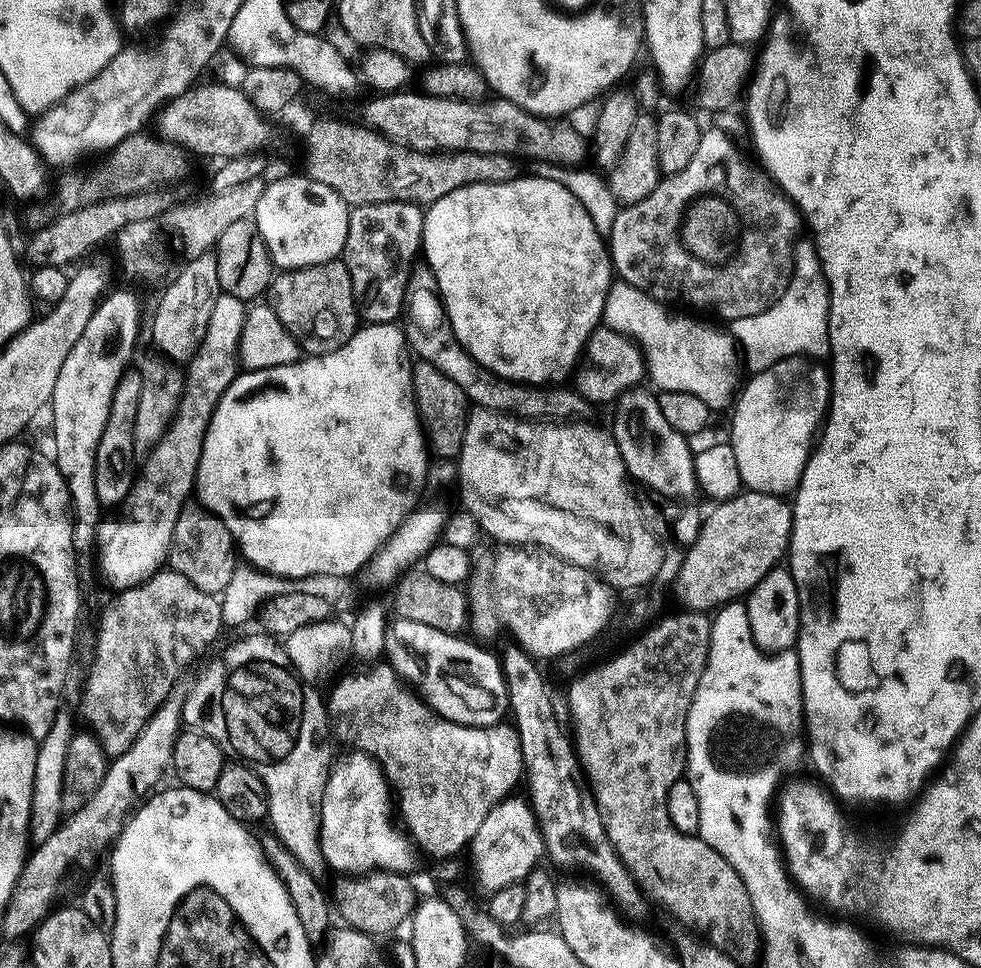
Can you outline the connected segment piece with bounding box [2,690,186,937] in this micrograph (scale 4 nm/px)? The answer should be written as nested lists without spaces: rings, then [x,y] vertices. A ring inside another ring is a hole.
[[[173,691],[172,695],[166,698],[166,702],[162,702],[162,706],[158,706],[156,713],[148,719],[130,750],[126,750],[109,763],[106,778],[102,778],[102,786],[98,786],[98,794],[94,794],[94,798],[90,798],[86,806],[71,813],[60,827],[54,830],[54,834],[46,838],[46,842],[36,844],[31,849],[28,863],[24,865],[8,903],[8,911],[2,916],[6,935],[27,937],[36,925],[53,911],[57,903],[56,895],[68,876],[68,867],[71,864],[86,863],[91,856],[98,855],[104,847],[105,851],[120,837],[120,832],[130,813],[137,807],[138,801],[147,797],[157,787],[155,784],[163,778],[164,771],[167,773],[172,767],[174,744],[182,731],[185,697],[183,691]]]

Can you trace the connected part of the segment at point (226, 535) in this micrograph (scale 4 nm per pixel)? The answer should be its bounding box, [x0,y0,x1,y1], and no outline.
[166,502,238,594]

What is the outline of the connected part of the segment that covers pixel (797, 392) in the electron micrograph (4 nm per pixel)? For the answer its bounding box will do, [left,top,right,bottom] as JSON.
[730,356,832,496]

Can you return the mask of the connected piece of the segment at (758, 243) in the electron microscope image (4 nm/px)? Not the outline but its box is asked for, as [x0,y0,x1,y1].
[610,128,802,322]

